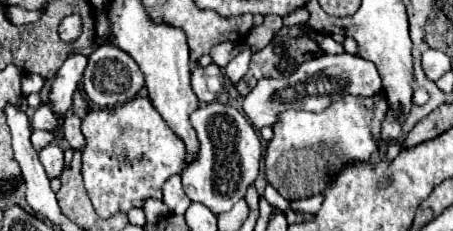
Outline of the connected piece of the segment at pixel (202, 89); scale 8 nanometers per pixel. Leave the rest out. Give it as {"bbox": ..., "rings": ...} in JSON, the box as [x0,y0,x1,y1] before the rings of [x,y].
{"bbox":[192,63,224,103],"rings":[[[212,63],[208,67],[194,67],[192,69],[192,89],[200,103],[212,103],[224,89],[224,75],[222,69]]]}

